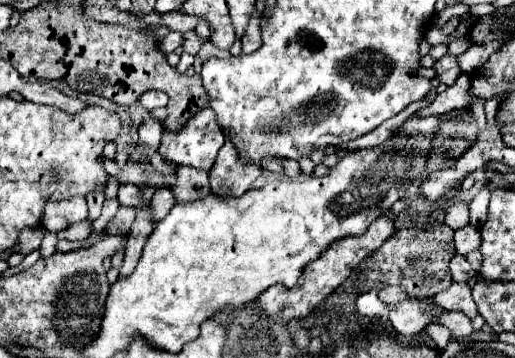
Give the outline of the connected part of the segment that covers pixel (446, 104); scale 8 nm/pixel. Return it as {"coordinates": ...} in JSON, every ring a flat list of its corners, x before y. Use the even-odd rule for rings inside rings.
{"coordinates":[[464,74,456,80,456,84,448,86,442,94,438,94,428,108,418,110,416,116,442,116,452,110,460,110,460,106,470,108,470,112,475,115,479,131,486,129,484,100,470,96,470,76]]}

